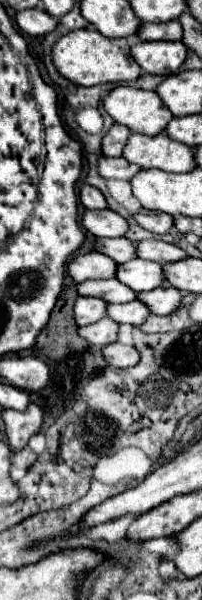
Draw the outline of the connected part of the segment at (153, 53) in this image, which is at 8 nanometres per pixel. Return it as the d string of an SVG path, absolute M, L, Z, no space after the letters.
M138 41L132 45L134 61L152 75L172 75L186 59L186 47L180 41Z

